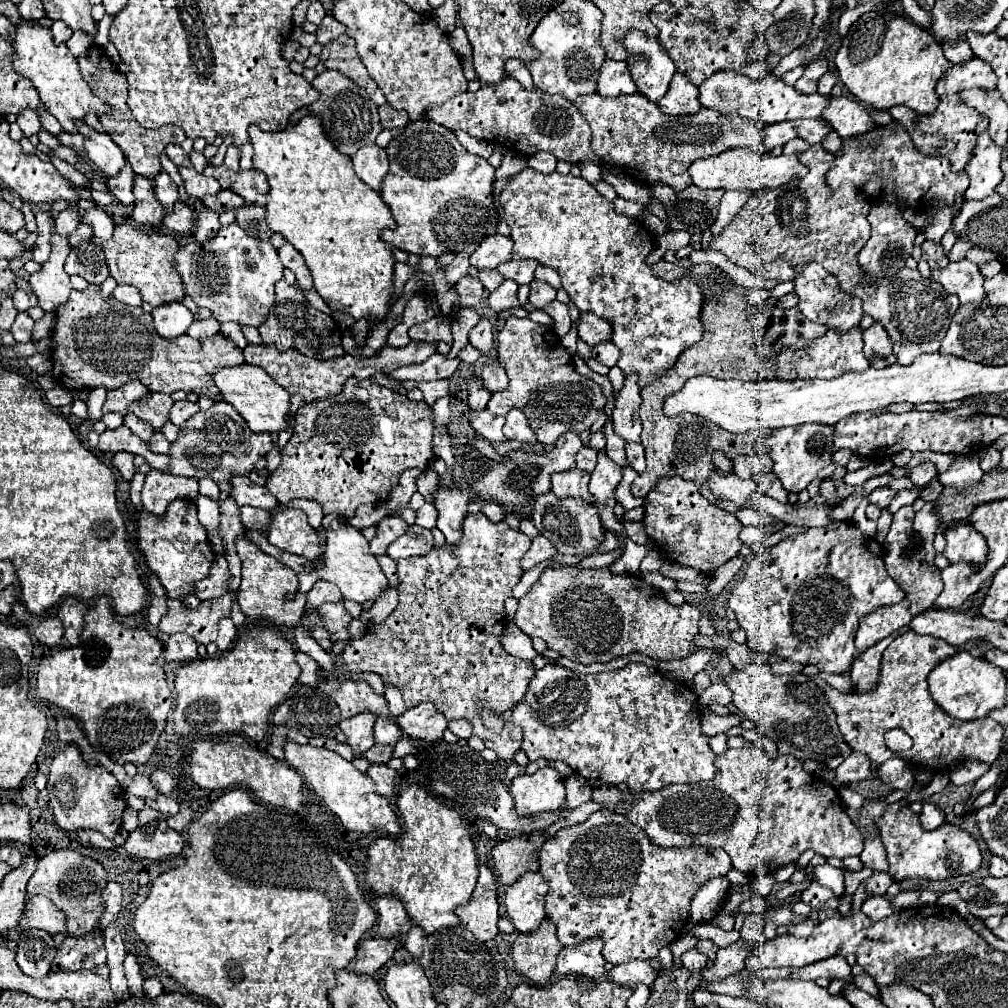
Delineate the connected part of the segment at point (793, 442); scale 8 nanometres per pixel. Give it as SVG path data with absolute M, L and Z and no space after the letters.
M811 423L801 427L785 427L785 429L773 429L771 435L765 435L763 441L757 441L757 449L763 449L763 453L769 453L773 459L773 473L781 479L783 487L789 493L803 491L817 473L831 463L833 457L833 425L823 423Z

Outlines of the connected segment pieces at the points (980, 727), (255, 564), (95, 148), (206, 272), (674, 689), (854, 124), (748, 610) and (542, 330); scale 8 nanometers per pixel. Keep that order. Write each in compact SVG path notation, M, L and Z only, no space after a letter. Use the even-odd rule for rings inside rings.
M907 631L885 649L879 681L871 693L855 693L853 690L842 693L829 687L817 675L813 675L811 681L821 687L827 703L833 707L839 730L851 751L865 753L873 763L881 765L885 759L899 755L909 765L917 769L929 767L935 773L953 771L967 759L979 759L991 765L999 755L1003 727L991 717L975 719L973 723L953 719L931 699L927 689L927 675L935 667L935 661L943 661L955 653L957 649L943 639L933 639L929 635L921 637L917 633L913 635L913 631ZM895 727L903 729L913 739L913 747L909 751L893 753L887 749L883 735Z
M247 535L237 537L237 555L243 565L243 579L237 591L237 603L245 617L253 623L271 625L297 625L305 613L305 595L299 591L299 579L293 569L285 567L277 559L265 555Z
M83 121L77 123L77 131L85 135L85 153L87 157L107 175L117 175L123 165L127 163L125 155L121 153L121 149L113 143L113 139L109 139L107 133L99 133L93 127L85 125Z
M237 223L221 227L209 243L185 241L175 255L175 269L181 275L185 293L211 311L219 323L235 321L239 325L259 327L265 323L275 301L275 283L283 277L283 263L269 241L249 237Z
M549 663L535 673L525 697L513 707L513 711L498 716L486 708L478 710L481 721L496 734L505 722L519 725L525 733L521 749L531 761L539 757L547 761L561 759L575 773L585 777L591 787L627 783L633 793L641 793L657 791L671 783L709 781L717 773L713 765L715 753L711 751L709 739L699 725L697 695L689 685L671 681L667 675L647 667L645 663L629 663L623 669L593 675L583 675Z
M849 97L831 99L829 107L823 111L823 119L839 133L839 137L853 139L853 135L865 135L865 131L873 131L875 123L867 109Z
M831 521L825 527L789 535L775 547L751 559L743 579L733 587L729 597L729 607L735 611L739 627L745 629L751 651L777 655L793 663L817 665L827 673L849 671L859 619L881 605L895 605L905 599L901 587L889 577L883 555L883 547L871 537L865 537L853 523Z
M509 317L497 335L497 351L505 365L509 387L492 395L486 407L498 416L505 416L511 407L527 411L531 429L535 429L535 435L543 445L555 443L565 431L581 433L589 429L601 407L605 407L601 387L575 371L571 355L565 351L553 329L533 323L531 319Z

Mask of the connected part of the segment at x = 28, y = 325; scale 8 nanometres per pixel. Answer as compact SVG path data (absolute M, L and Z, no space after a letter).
M19 313L11 327L11 333L15 341L31 341L31 329L33 329L33 319L27 313Z

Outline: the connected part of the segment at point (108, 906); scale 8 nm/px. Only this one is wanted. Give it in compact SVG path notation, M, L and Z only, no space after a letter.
M109 881L105 891L103 891L103 901L105 901L105 911L103 911L103 917L101 917L101 923L97 927L97 931L105 929L109 923L113 923L119 915L119 909L121 909L121 893L123 893L123 887L121 883L117 881Z

